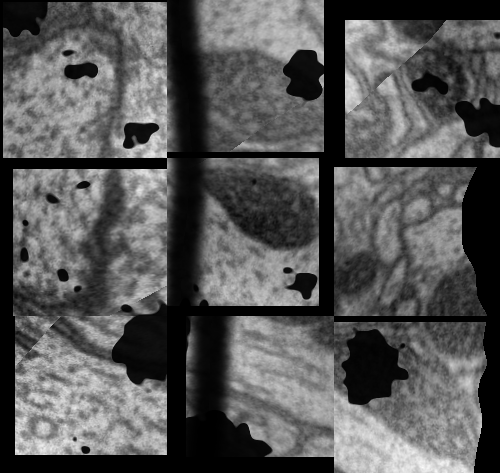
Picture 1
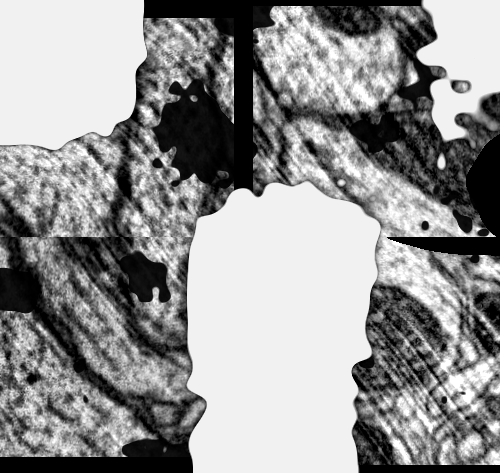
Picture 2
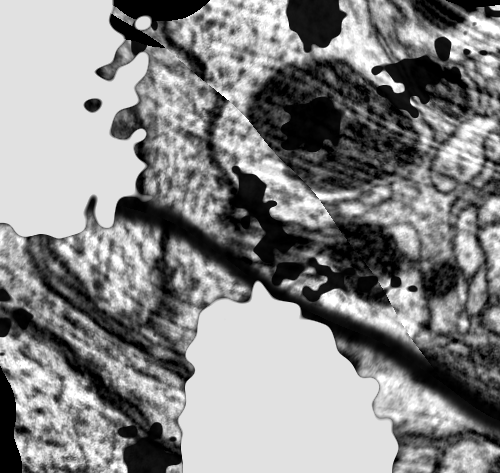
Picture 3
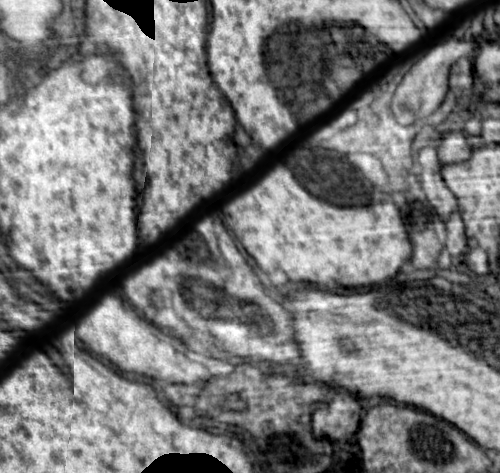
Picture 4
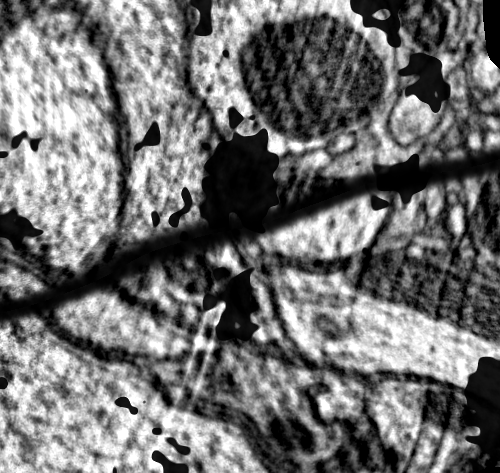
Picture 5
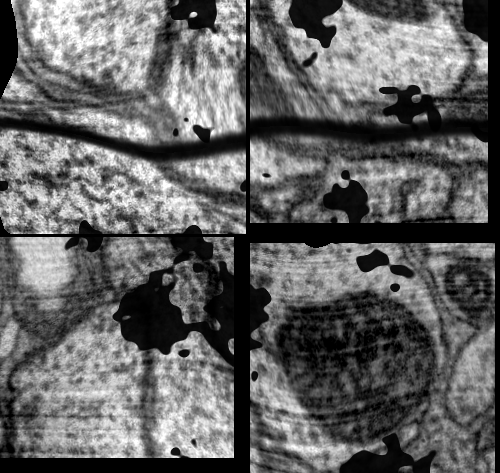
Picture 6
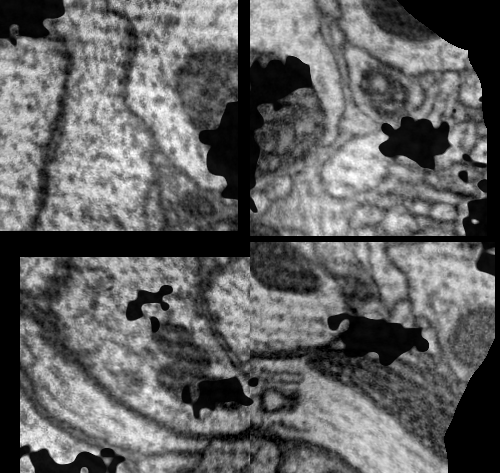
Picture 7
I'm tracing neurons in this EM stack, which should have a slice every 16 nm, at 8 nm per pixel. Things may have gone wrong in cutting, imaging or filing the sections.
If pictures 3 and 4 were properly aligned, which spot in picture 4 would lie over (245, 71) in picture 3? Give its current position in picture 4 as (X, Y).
(252, 15)

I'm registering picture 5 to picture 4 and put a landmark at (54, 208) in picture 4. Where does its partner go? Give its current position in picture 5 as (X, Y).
(47, 185)

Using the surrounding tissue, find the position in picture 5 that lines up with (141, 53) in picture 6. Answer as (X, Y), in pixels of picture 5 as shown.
(82, 245)

